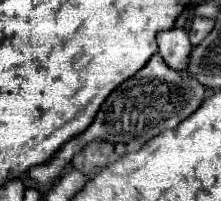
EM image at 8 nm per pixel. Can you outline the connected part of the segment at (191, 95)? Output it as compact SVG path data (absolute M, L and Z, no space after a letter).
M154 54L142 70L138 70L132 78L124 80L102 104L100 112L96 114L94 122L88 126L84 134L78 138L70 140L66 146L62 146L56 156L44 164L44 166L34 166L28 170L30 178L34 178L38 184L52 182L54 178L60 176L60 170L72 160L76 150L84 146L84 142L92 142L96 138L108 140L112 144L118 142L132 142L132 140L142 140L148 142L160 132L168 128L176 128L182 120L186 120L204 100L204 88L196 86L196 82L188 82L188 78L180 78L180 72L168 68L164 60L160 60L160 54Z

